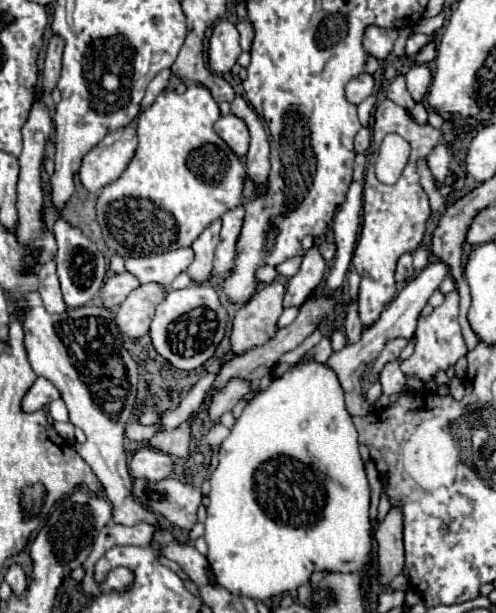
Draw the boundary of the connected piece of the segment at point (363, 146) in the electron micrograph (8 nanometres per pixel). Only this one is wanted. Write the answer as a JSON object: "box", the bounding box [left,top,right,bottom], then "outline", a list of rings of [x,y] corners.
{"box":[355,127,371,153],"outline":[[[361,127],[359,133],[355,135],[355,153],[367,151],[371,145],[371,131],[367,127]]]}

